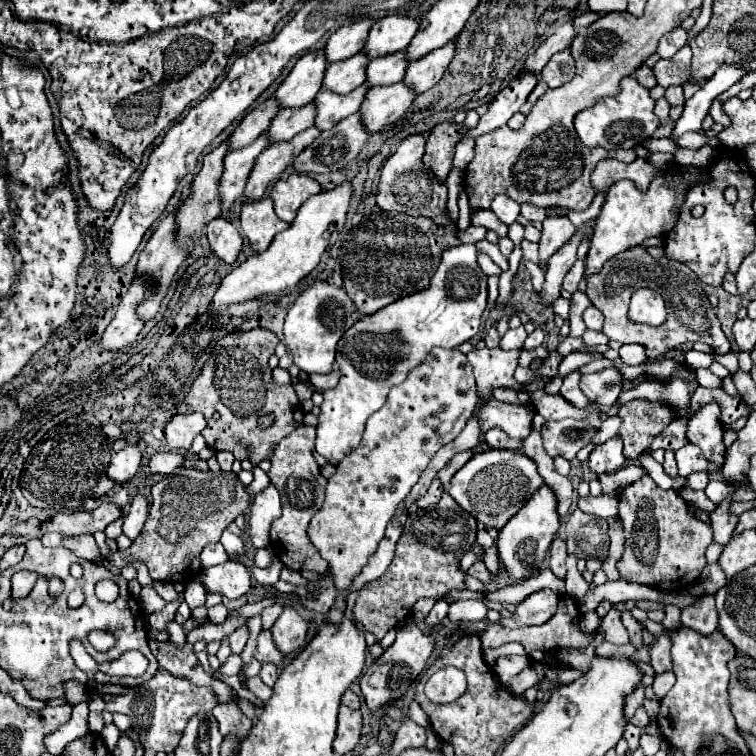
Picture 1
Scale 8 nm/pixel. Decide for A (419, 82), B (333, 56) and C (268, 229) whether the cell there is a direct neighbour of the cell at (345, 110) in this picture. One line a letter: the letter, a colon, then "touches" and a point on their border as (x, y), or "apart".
A: apart
B: apart
C: apart

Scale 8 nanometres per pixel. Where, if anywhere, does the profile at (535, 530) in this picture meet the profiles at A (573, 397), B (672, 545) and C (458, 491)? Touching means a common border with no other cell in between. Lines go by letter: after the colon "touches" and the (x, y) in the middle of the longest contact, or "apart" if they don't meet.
A: apart
B: apart
C: touches (522, 507)

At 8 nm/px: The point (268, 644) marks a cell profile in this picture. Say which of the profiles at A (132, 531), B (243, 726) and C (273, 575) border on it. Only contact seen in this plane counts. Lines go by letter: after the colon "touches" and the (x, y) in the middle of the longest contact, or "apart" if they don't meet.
A: apart
B: apart
C: apart

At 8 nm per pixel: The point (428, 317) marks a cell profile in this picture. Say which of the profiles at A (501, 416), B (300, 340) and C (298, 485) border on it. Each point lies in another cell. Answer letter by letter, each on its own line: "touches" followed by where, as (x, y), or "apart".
A: apart
B: touches (339, 340)
C: touches (315, 438)

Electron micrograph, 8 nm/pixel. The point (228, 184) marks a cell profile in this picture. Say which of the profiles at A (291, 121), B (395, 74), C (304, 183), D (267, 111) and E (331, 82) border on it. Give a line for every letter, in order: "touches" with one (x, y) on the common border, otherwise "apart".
A: touches (266, 139)
B: apart
C: apart
D: touches (246, 145)
E: apart

